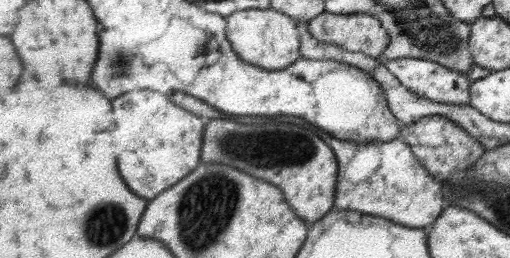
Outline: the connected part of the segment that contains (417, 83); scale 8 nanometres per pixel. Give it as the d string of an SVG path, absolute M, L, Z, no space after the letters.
M404 58L385 62L403 87L435 103L469 105L470 82L459 71L431 60Z

